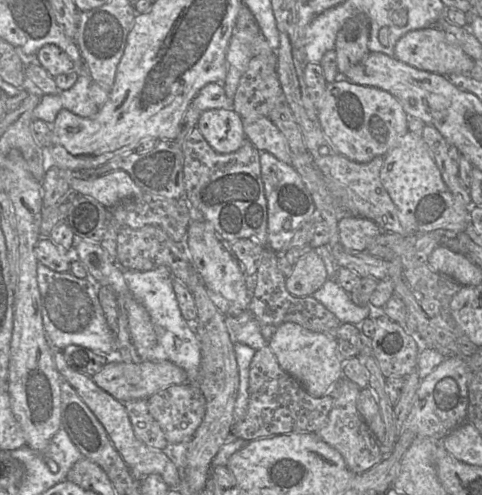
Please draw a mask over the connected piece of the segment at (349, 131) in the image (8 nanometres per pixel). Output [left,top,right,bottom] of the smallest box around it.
[317,77,410,163]

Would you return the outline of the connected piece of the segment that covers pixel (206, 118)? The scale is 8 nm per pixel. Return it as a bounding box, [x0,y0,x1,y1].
[196,109,246,153]

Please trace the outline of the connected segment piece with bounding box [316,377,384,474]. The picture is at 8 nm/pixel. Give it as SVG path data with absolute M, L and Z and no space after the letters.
M348 378L338 382L338 398L328 415L326 425L316 434L325 443L336 449L343 457L347 467L354 474L361 474L383 459L380 444L373 436L357 409L357 398L361 389Z

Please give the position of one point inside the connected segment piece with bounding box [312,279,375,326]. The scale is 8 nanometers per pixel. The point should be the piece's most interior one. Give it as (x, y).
(331, 295)

